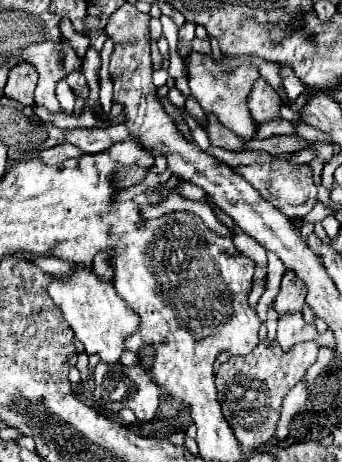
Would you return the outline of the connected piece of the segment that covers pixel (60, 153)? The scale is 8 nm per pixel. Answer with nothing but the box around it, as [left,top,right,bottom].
[40,143,82,165]

